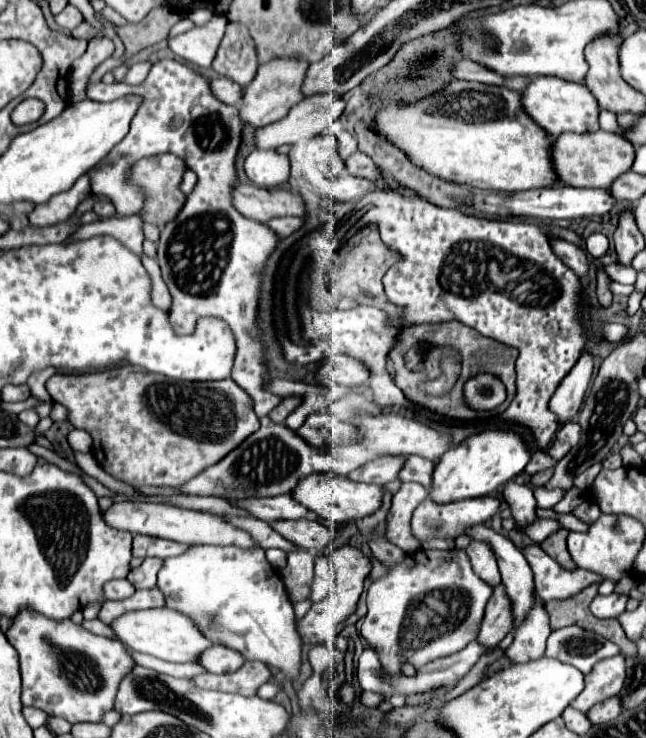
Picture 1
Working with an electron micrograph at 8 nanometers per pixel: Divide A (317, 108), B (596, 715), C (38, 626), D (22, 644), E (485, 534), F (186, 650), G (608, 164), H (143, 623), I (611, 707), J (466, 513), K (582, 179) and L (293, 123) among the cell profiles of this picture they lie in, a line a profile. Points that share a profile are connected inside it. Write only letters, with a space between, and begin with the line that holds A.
A L
B I
C D
E
F H
G K
J

